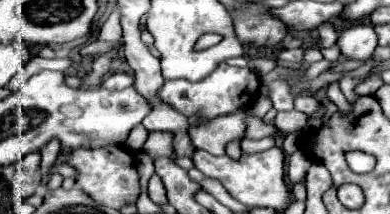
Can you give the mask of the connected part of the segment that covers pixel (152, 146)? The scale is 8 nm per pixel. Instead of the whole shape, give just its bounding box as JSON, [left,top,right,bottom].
[145,133,173,157]

